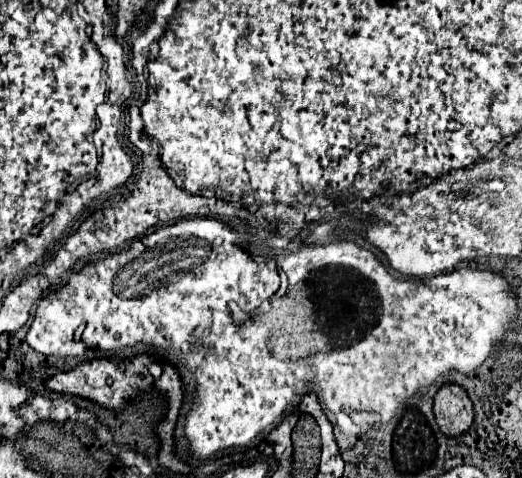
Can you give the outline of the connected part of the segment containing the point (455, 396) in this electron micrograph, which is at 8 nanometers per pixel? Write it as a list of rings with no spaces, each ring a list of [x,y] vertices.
[[[443,385],[435,395],[433,411],[441,433],[447,437],[463,435],[475,419],[473,403],[459,385]]]

